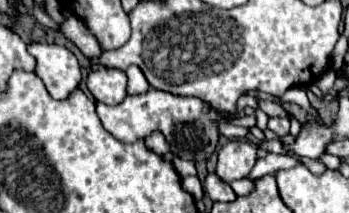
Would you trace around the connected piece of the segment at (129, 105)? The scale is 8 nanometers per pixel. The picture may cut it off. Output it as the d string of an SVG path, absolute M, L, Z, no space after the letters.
M150 88L148 94L126 96L124 102L116 106L96 102L96 112L98 118L102 120L102 126L120 142L136 142L140 138L146 138L154 130L162 130L168 142L172 142L172 152L188 160L198 160L198 158L208 160L218 146L220 132L216 122L222 118L222 114L218 114L198 98L180 98L164 90Z

